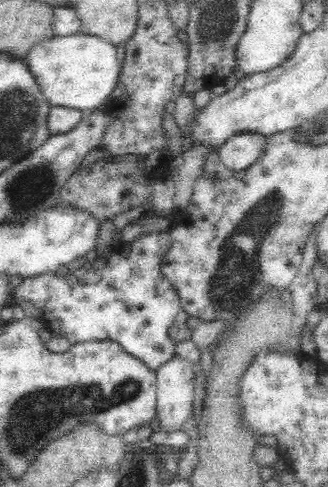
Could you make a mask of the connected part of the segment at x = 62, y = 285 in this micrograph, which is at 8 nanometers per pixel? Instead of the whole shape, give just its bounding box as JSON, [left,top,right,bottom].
[13,230,181,369]

